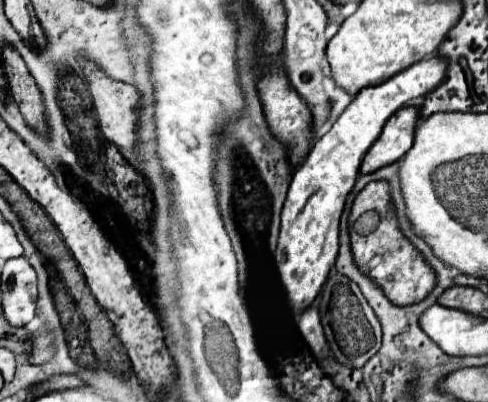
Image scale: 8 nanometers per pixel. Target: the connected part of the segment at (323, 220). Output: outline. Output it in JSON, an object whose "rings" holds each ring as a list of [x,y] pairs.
{"rings":[[[437,55],[411,65],[381,85],[361,89],[337,117],[333,127],[317,139],[303,165],[295,169],[281,213],[281,235],[275,253],[277,273],[295,309],[301,311],[313,303],[337,261],[339,219],[345,199],[357,181],[365,153],[381,135],[385,121],[411,99],[419,99],[437,89],[445,79],[445,73],[447,59]]]}

